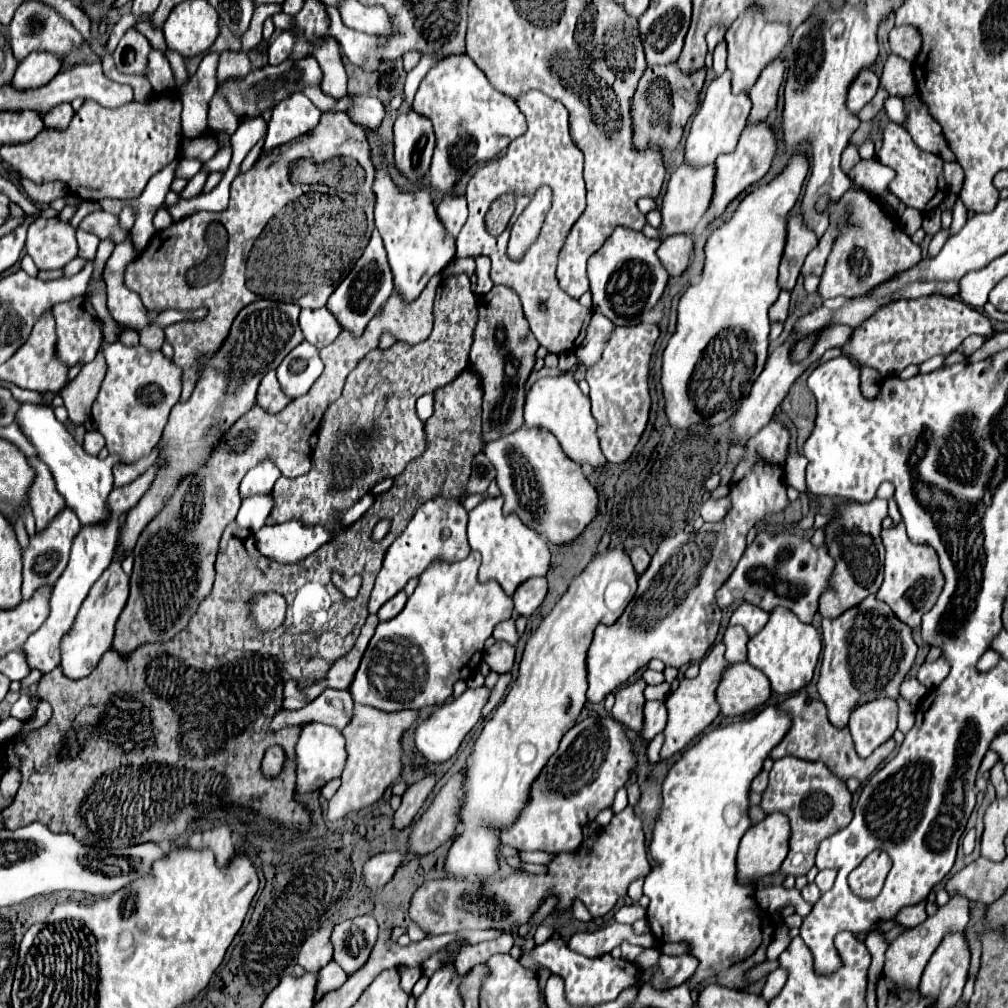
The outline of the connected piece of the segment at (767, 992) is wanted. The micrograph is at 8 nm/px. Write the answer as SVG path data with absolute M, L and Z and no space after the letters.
M776 969L768 975L768 981L766 981L766 987L762 993L766 997L766 1001L770 1001L772 997L776 997L776 993L780 993L786 979L788 979L788 973L784 973L784 969Z

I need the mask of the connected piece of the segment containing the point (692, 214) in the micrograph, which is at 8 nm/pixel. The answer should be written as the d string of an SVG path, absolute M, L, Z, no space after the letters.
M682 163L672 173L668 191L664 197L664 205L662 205L662 225L658 229L662 237L694 231L694 227L698 225L698 221L702 219L702 215L706 213L706 209L710 207L710 201L712 201L712 181L714 181L712 173L716 173L716 169L712 169L712 165L694 167L688 163Z

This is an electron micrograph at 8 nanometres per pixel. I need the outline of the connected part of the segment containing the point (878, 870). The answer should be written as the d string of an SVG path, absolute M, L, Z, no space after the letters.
M872 851L864 861L862 865L858 865L850 877L848 877L848 883L850 883L850 889L858 895L858 897L864 897L864 899L874 899L882 885L884 885L884 879L888 875L892 867L892 861L888 857L886 851Z

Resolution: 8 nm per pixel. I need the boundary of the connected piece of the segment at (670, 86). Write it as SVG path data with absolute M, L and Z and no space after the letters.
M676 63L666 67L648 67L638 83L636 97L634 97L634 109L632 109L634 127L644 127L646 139L654 145L678 145L690 115L698 107L704 75L706 75L706 69L700 69L684 77L678 71Z

